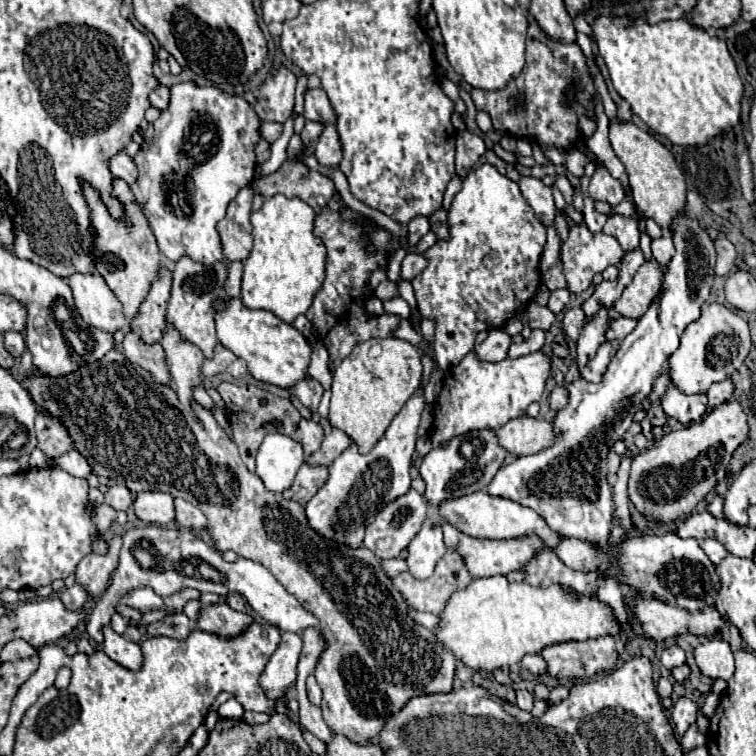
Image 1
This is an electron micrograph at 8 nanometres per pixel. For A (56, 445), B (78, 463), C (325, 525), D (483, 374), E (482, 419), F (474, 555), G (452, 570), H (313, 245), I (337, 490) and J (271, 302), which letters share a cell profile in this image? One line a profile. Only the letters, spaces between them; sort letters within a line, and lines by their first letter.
A
B
C I
D E
F
G
H J

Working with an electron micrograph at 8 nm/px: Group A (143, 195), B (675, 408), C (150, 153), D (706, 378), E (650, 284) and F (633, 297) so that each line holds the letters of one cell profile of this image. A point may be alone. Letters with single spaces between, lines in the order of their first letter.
A C
B
D
E F

